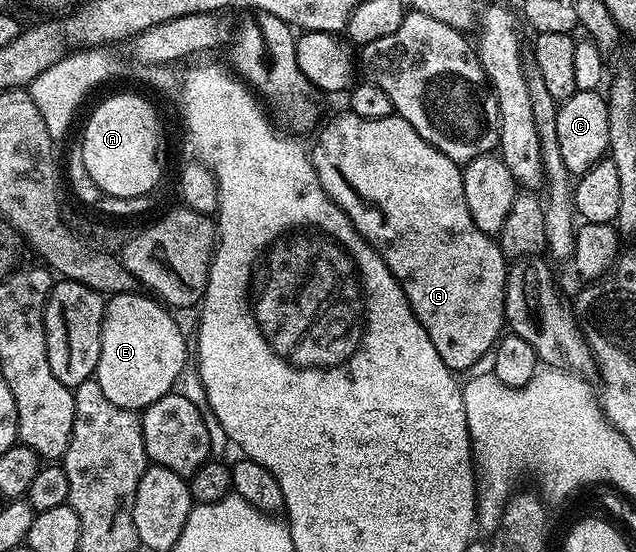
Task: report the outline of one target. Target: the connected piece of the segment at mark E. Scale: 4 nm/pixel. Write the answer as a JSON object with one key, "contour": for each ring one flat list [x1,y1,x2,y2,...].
{"contour":[[146,293,113,294,106,299,103,307,103,331,101,332,101,356,94,377,101,384,101,392,126,410,142,412,152,406,161,396,176,389,175,381,187,366,187,342,183,330,175,323,175,318,166,305,160,304]]}

